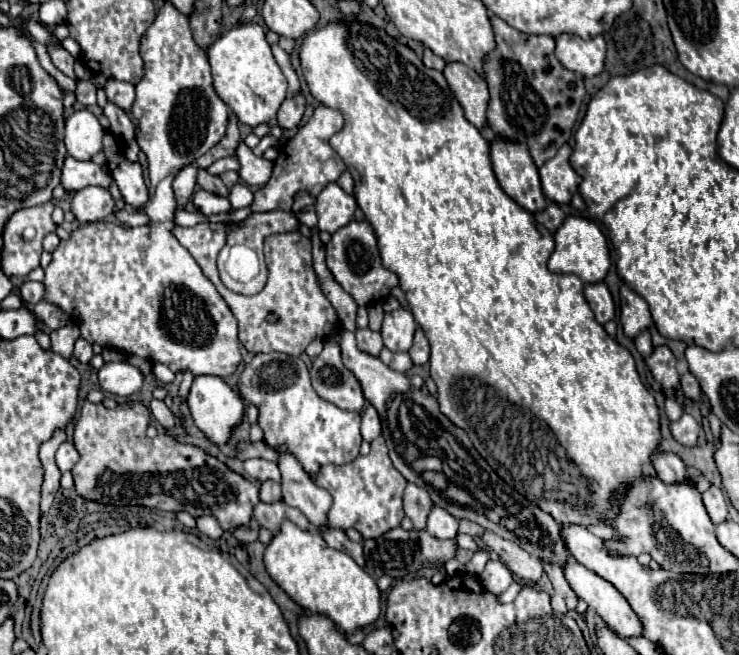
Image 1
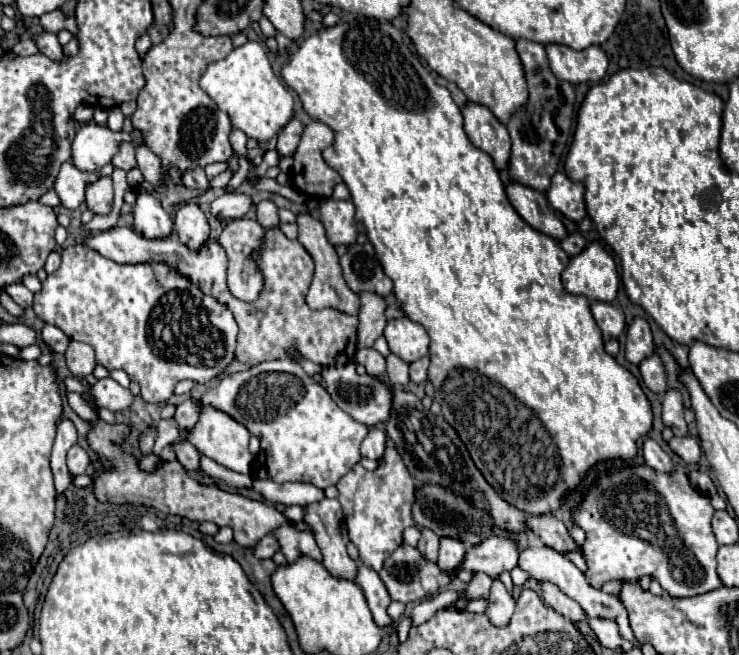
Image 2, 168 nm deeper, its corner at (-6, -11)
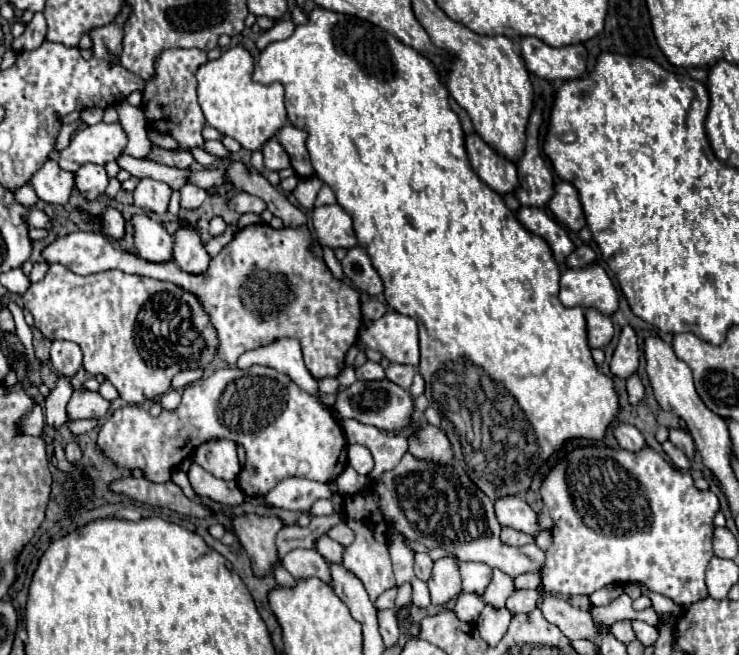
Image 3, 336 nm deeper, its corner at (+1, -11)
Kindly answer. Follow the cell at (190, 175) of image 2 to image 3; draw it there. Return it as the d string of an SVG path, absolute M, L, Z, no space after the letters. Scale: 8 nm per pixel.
M153 147L147 159L155 159L157 163L163 163L169 167L179 167L179 169L189 169L191 163L195 161L189 151L167 151L161 147Z

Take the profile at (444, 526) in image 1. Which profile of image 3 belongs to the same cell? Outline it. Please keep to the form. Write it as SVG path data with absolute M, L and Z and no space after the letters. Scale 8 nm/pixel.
M441 557L435 561L433 575L427 581L431 603L443 605L449 599L455 599L461 593L461 577L459 577L459 565L453 557Z

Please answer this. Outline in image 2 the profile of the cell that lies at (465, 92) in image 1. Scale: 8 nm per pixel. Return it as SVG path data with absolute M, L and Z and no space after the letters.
M468 103L462 109L464 115L464 131L468 139L488 153L498 171L508 169L510 163L510 135L506 127L488 111L488 107L478 103Z

